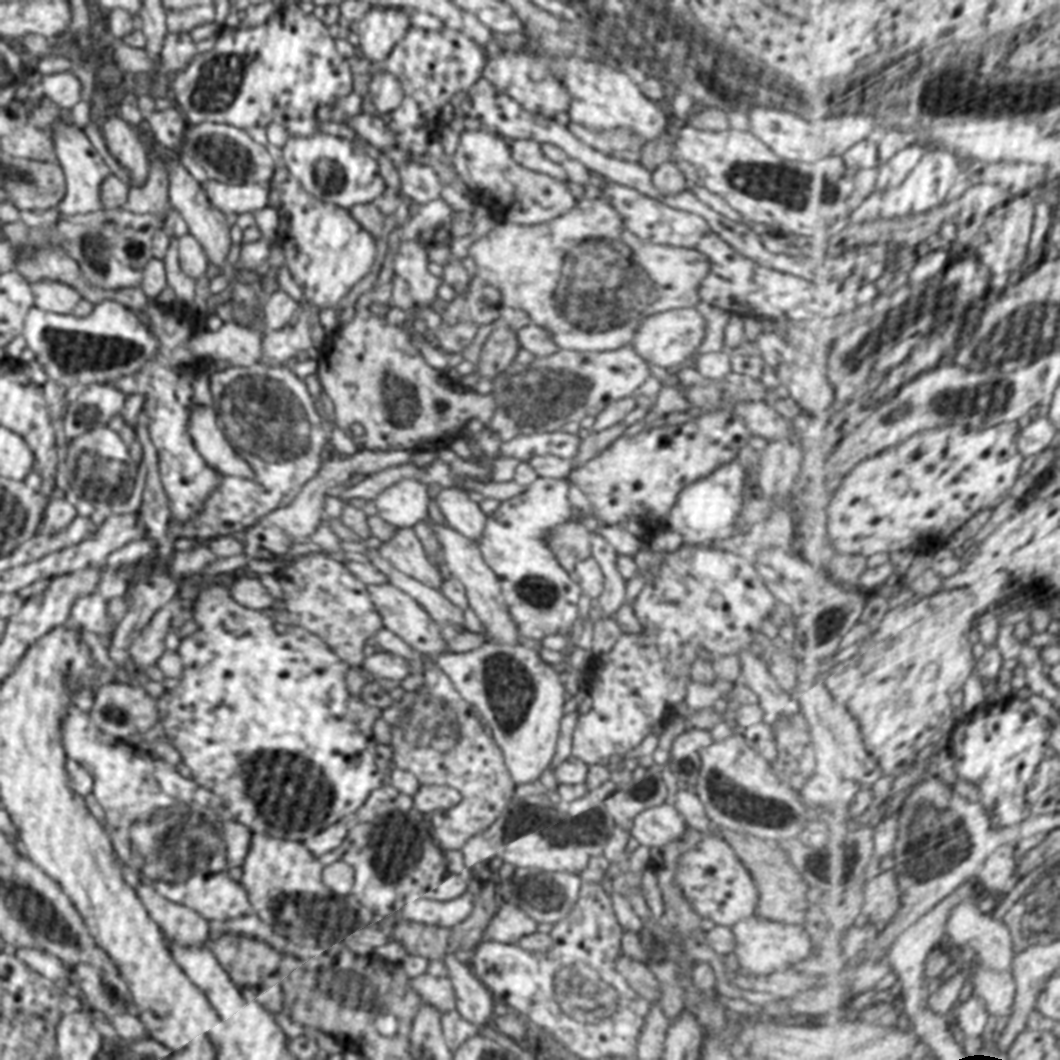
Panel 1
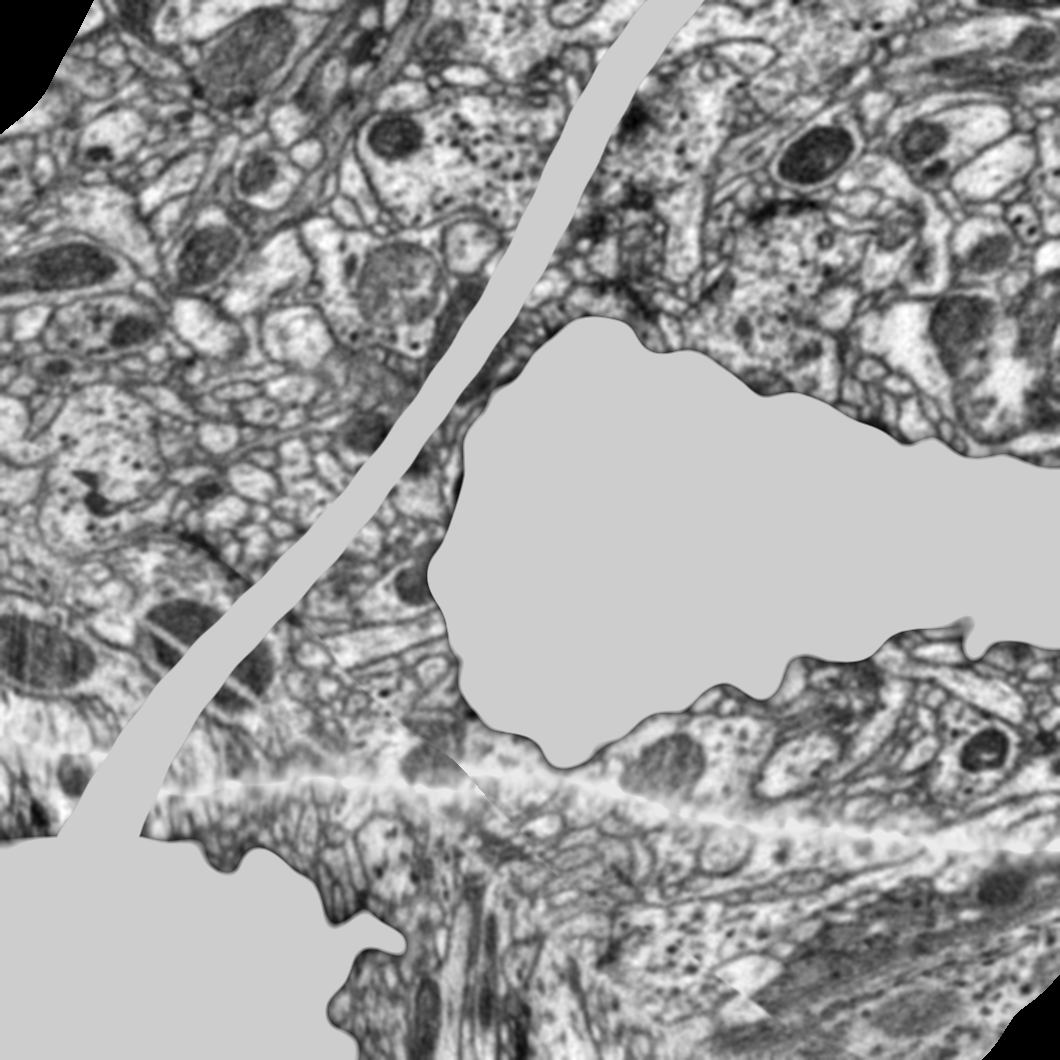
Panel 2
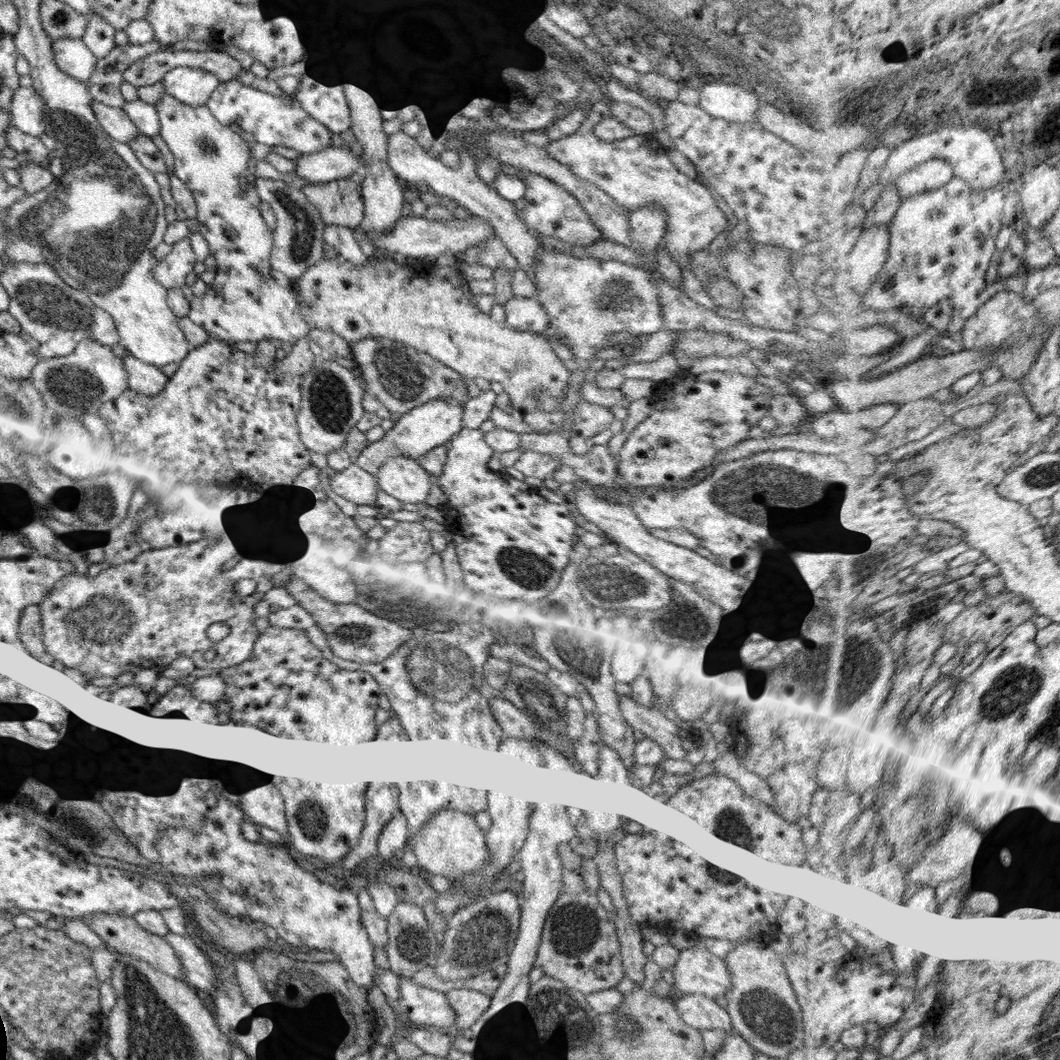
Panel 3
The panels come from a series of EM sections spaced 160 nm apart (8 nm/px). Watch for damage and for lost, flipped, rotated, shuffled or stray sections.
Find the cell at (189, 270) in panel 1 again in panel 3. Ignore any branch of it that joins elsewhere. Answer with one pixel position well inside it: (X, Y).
(171, 273)

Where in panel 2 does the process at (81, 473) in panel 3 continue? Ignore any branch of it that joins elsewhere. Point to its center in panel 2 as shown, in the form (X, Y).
(928, 270)

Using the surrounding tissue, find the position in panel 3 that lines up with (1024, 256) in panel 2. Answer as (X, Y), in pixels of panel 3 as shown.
(21, 275)

